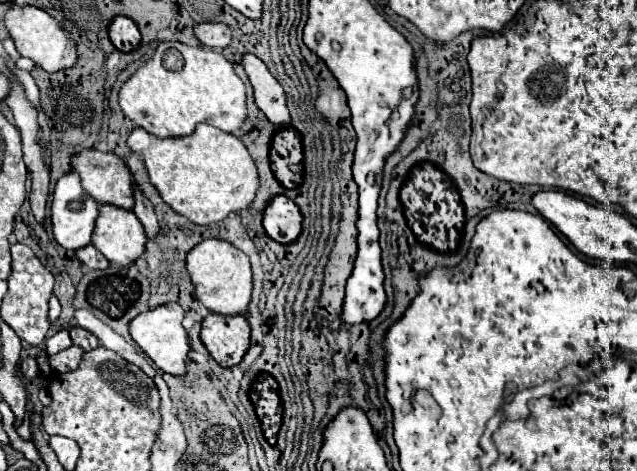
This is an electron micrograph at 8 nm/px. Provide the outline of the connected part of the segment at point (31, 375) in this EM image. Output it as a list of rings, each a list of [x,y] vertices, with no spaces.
[[[27,357],[27,359],[21,361],[21,375],[23,375],[27,381],[31,381],[31,379],[35,379],[35,377],[39,375],[39,365],[37,365],[35,357]]]

